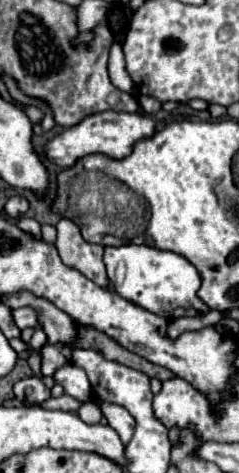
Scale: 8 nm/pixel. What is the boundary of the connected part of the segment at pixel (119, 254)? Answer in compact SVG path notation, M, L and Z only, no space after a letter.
M123 244L123 246L107 246L105 248L105 266L107 276L115 292L125 300L153 312L159 316L197 316L207 314L209 308L197 298L197 290L201 286L199 274L195 266L169 250L153 248L147 244Z

